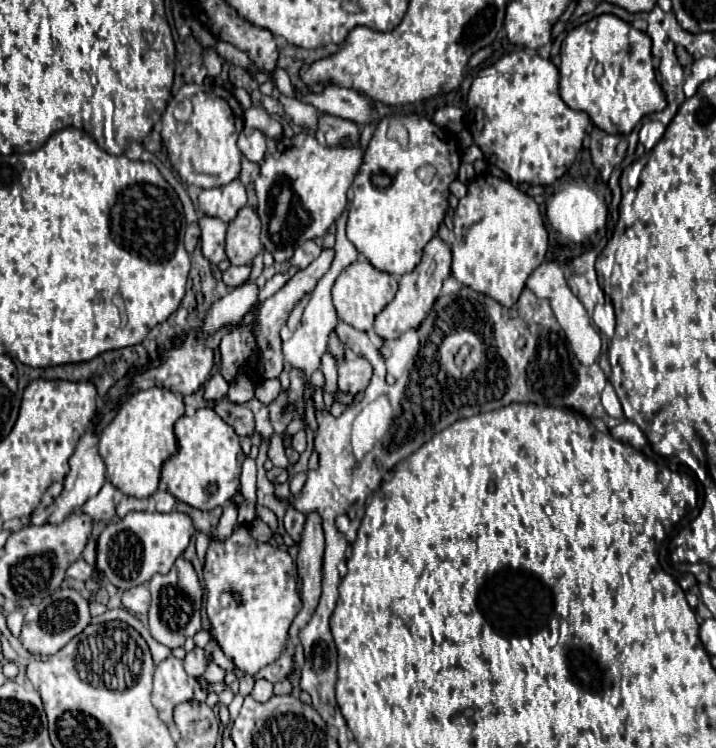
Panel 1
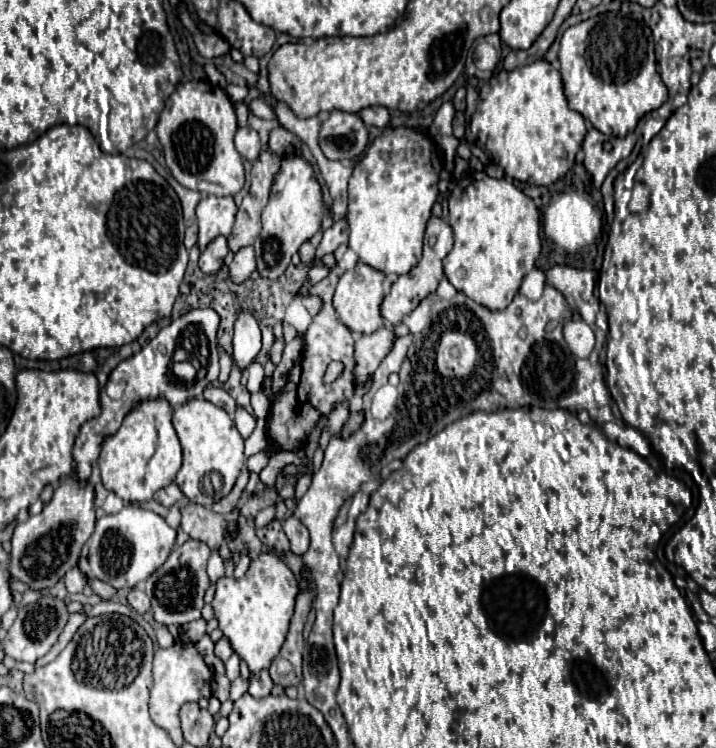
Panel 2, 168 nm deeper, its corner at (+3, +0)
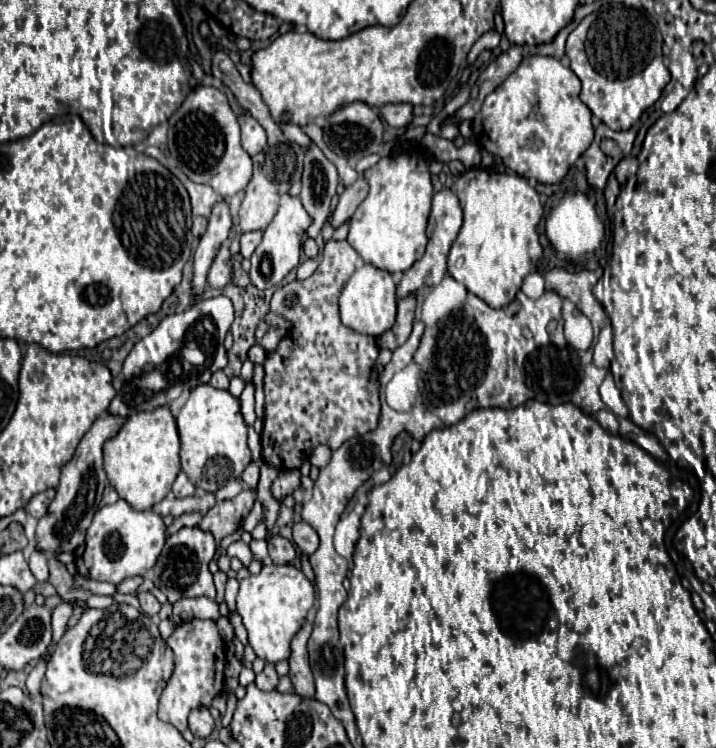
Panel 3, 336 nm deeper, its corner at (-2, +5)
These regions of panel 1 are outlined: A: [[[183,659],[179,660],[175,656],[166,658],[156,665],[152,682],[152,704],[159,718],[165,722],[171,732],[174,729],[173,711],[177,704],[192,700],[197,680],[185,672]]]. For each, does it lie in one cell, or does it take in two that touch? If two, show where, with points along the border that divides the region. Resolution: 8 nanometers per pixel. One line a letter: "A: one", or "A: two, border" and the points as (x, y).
A: one

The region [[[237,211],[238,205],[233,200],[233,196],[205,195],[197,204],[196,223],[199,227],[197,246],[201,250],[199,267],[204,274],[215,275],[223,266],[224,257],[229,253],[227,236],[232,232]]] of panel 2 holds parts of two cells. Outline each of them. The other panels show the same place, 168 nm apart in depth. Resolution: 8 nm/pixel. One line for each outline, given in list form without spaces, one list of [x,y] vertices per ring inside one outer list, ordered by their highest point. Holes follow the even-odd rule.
[[[205,195],[197,204],[196,217],[199,227],[197,246],[204,251],[218,236],[229,236],[234,226],[238,205],[233,196]]]
[[[218,236],[204,251],[201,251],[199,267],[206,275],[215,275],[223,266],[224,257],[229,253],[227,237]]]

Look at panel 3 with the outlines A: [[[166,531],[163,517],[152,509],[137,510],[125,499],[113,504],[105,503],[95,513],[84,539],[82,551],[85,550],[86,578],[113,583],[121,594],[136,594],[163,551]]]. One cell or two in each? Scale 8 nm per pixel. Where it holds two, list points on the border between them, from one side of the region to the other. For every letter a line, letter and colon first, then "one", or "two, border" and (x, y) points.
A: two, border (145, 577), (139, 575), (130, 576), (115, 585)

